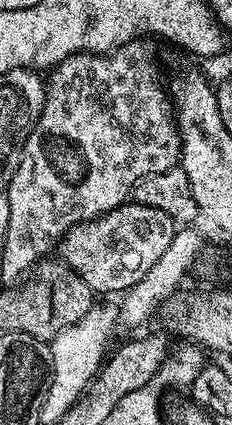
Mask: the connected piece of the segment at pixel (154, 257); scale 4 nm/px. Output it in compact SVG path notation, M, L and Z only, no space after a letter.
M126 201L120 207L111 209L105 215L100 215L98 219L86 219L84 223L77 223L59 240L60 258L75 273L87 281L87 285L94 293L101 291L118 291L124 293L129 288L134 287L143 277L147 277L147 269L167 253L167 247L171 245L175 234L175 224L167 213L161 212L160 209L151 209L142 203Z

